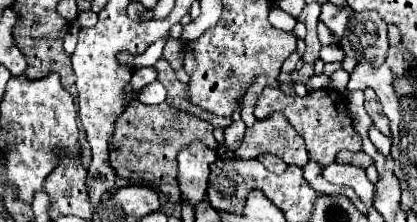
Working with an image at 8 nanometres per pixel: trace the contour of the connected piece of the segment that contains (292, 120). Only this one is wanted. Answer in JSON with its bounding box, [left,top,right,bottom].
[254,87,362,169]

